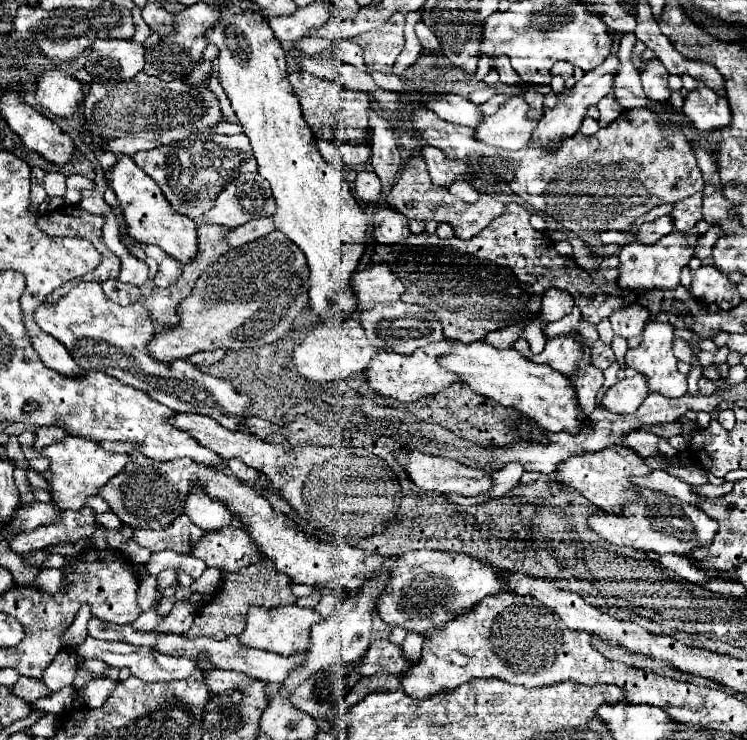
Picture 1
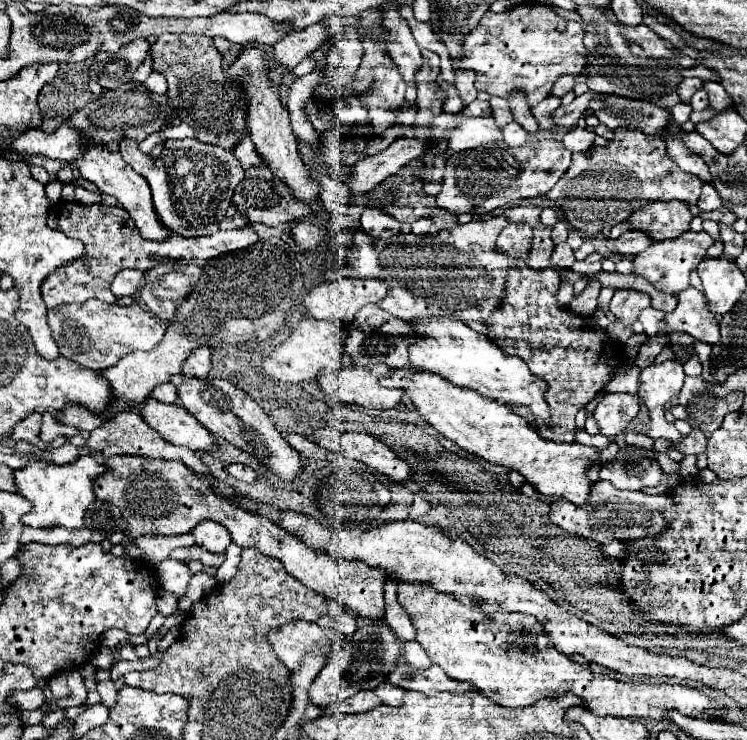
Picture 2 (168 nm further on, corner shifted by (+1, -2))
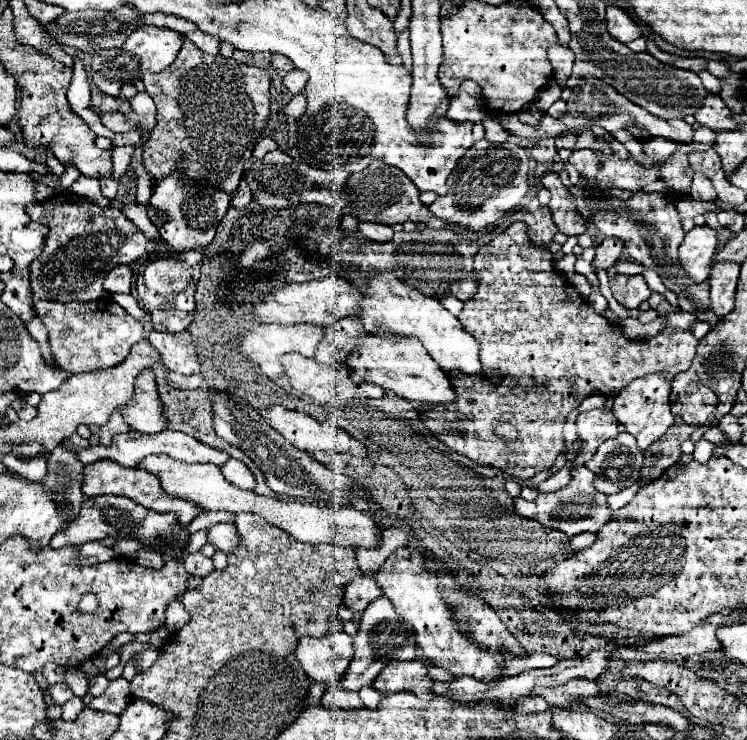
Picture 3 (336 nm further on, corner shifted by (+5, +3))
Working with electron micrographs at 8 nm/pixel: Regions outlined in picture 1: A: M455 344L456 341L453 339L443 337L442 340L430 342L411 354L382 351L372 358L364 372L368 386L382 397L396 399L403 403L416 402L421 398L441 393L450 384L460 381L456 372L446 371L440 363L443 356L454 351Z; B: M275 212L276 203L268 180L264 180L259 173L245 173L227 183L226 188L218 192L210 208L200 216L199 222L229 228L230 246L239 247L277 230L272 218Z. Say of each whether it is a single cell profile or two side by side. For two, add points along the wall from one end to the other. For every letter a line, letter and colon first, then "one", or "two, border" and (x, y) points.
A: one
B: two, border (272, 216), (267, 215), (253, 218), (230, 229)

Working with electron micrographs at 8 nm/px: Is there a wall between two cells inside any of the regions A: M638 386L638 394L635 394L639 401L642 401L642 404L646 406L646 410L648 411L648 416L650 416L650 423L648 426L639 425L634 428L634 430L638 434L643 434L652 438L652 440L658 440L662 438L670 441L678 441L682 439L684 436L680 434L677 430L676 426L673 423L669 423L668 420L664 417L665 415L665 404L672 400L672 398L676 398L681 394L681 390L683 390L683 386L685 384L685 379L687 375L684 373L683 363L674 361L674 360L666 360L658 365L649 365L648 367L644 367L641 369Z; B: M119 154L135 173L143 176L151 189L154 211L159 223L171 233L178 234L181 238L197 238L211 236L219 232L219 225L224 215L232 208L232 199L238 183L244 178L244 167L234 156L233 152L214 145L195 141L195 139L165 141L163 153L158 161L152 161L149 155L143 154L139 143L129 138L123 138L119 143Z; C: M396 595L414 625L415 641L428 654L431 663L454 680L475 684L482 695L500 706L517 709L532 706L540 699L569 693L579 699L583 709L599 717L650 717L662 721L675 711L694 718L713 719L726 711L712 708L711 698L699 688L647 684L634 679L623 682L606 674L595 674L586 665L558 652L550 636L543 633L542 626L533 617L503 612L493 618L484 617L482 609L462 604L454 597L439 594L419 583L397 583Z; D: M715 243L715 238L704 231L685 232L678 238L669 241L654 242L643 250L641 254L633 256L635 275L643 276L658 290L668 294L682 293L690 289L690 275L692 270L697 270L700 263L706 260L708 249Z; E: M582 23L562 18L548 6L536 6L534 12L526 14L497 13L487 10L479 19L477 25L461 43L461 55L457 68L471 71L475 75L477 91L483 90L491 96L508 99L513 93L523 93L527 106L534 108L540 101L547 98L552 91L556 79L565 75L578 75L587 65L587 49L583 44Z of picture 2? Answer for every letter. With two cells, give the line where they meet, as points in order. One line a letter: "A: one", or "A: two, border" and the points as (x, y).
A: one
B: one
C: one
D: one
E: one

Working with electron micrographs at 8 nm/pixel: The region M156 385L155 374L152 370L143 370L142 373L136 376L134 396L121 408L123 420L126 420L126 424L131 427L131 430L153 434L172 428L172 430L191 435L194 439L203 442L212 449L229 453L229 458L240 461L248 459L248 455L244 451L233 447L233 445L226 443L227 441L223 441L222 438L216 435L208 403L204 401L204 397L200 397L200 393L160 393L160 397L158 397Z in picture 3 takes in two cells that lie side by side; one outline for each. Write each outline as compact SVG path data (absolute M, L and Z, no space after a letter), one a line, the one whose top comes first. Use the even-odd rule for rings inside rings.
M143 370L136 376L134 396L121 408L123 420L131 430L153 434L171 429L156 385L152 370Z
M160 393L171 428L194 437L212 449L229 453L229 458L246 461L248 455L216 435L208 403L200 393Z

